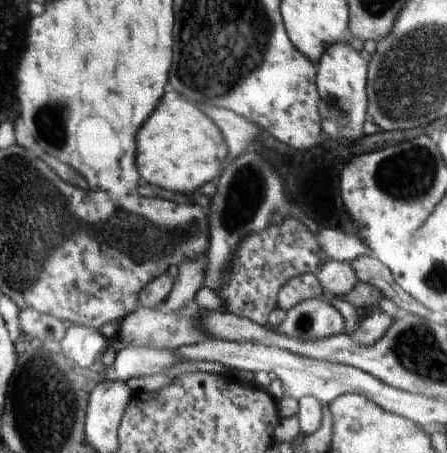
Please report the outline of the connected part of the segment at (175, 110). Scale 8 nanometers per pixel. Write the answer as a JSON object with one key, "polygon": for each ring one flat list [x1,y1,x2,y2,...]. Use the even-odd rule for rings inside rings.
{"polygon":[[175,90,167,92,135,138,135,166,141,178,171,192,195,192,219,176,227,158,221,130,195,104,183,100],[205,174,205,176,203,176]]}

